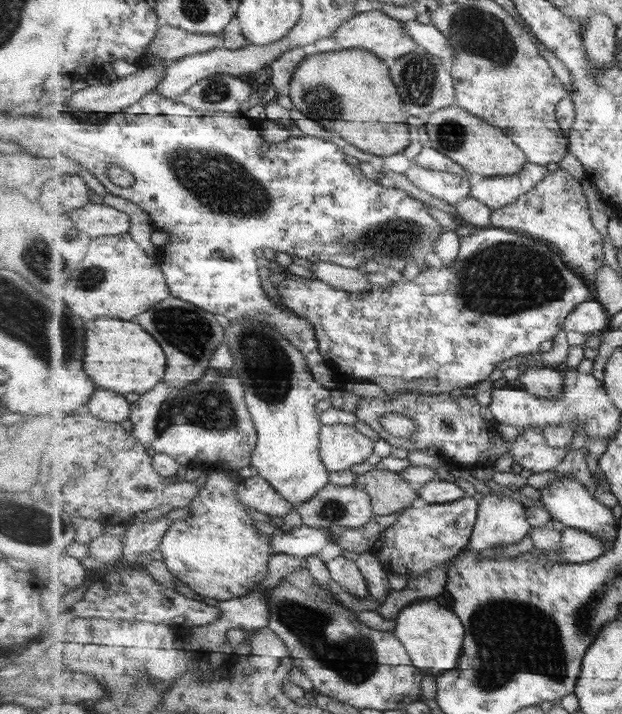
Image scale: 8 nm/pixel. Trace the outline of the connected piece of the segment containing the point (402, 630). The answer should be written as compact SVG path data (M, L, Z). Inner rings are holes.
M423 599L403 607L397 616L397 628L393 632L397 634L397 639L405 646L409 656L412 658L412 663L421 667L423 674L435 677L445 674L446 670L457 668L461 654L463 654L467 634L464 623L451 609L450 605L441 604L438 599Z

